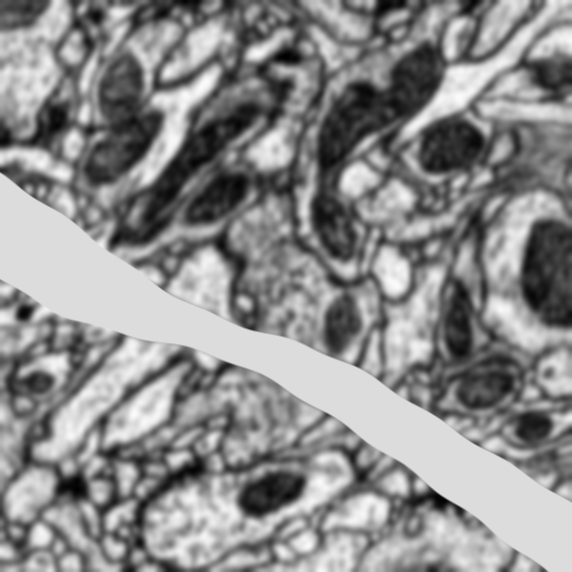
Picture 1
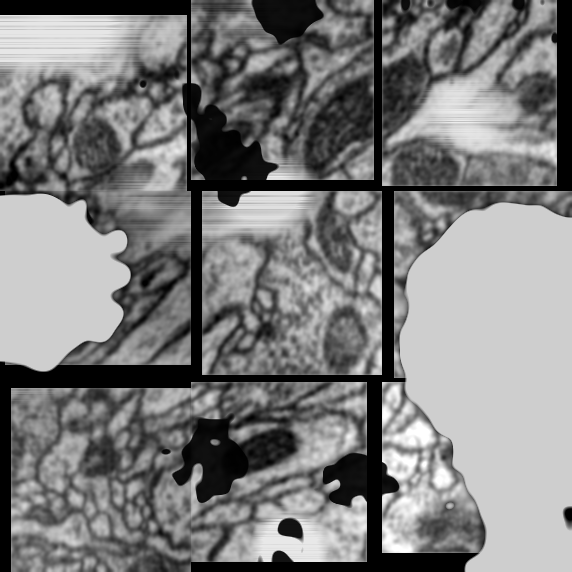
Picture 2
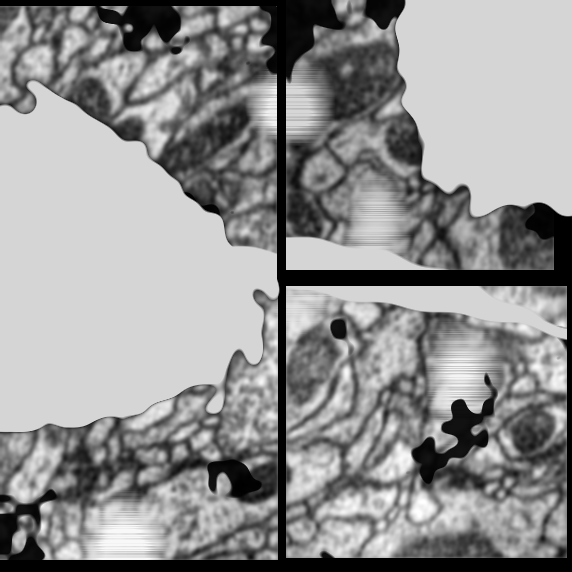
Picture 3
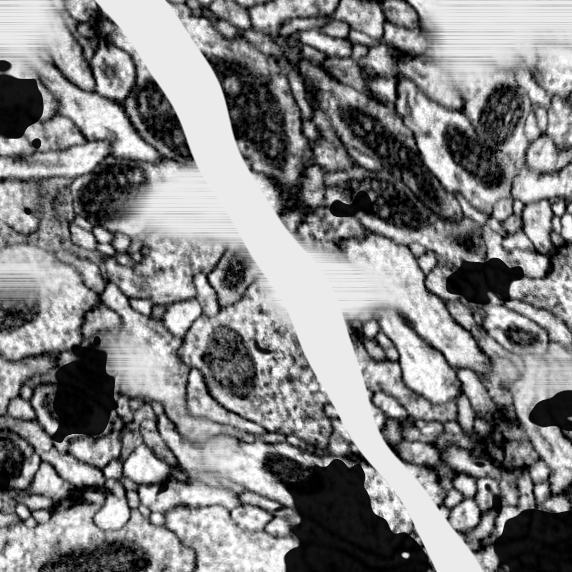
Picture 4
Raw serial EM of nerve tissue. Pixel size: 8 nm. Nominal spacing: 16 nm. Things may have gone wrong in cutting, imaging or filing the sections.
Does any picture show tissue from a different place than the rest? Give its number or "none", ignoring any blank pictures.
none

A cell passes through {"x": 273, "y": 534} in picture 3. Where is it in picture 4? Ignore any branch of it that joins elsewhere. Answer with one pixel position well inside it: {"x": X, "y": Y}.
{"x": 277, "y": 528}

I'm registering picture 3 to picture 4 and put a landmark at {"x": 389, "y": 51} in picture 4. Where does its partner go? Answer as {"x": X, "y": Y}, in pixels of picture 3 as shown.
{"x": 209, "y": 41}

